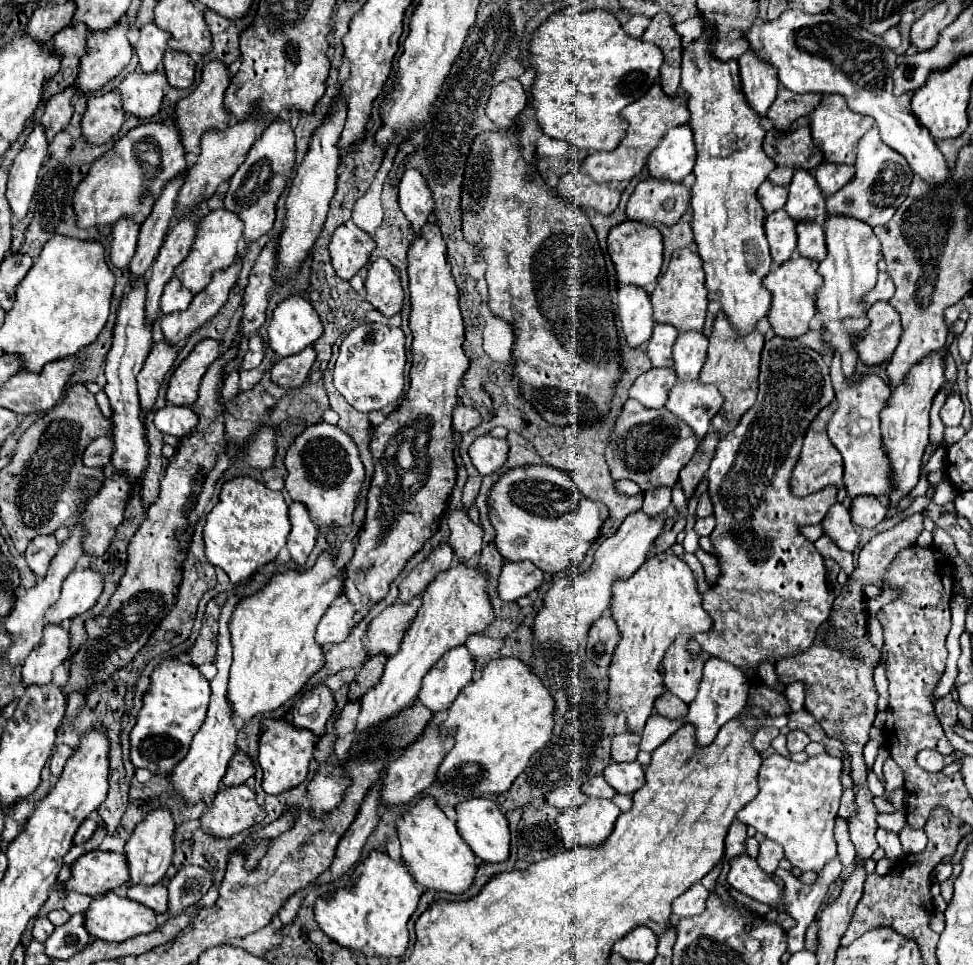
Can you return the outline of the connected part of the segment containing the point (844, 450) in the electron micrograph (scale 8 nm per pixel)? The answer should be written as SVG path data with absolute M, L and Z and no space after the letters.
M834 352L830 364L830 376L832 386L836 390L838 410L828 422L828 436L844 458L844 484L848 496L850 498L856 498L860 494L882 496L890 490L890 464L882 450L878 414L890 398L890 386L874 372L864 372L858 376L858 380L848 380L840 368L838 352Z

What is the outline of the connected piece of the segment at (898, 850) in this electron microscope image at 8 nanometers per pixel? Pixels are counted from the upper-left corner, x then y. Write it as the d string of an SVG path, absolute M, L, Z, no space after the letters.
M878 828L878 832L876 832L876 840L878 840L878 846L886 852L886 858L888 858L888 860L896 862L896 860L902 858L904 852L902 852L902 844L900 844L898 834L894 834L894 832L886 832L886 830Z

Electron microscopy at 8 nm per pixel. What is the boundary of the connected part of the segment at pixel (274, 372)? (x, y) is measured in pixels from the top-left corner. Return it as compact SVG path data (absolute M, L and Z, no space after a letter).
M308 346L294 356L276 360L276 364L270 370L270 378L274 384L284 386L284 388L302 386L304 380L308 378L308 372L310 372L314 360L316 360L316 352L312 346Z

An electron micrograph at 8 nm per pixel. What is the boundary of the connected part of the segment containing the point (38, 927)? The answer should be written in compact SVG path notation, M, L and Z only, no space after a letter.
M40 916L34 924L34 930L32 930L32 934L38 942L44 942L52 932L54 932L54 924L46 916Z

